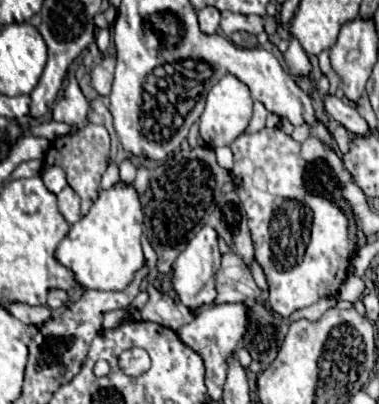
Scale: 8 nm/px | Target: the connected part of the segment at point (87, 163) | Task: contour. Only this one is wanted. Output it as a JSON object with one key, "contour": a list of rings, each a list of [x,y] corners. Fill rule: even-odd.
{"contour":[[[89,123],[83,129],[75,129],[73,133],[55,139],[45,155],[45,165],[49,165],[49,167],[59,165],[67,173],[69,187],[81,197],[81,213],[87,215],[93,201],[99,195],[99,183],[109,165],[109,133],[107,133],[107,129],[103,125]]]}

